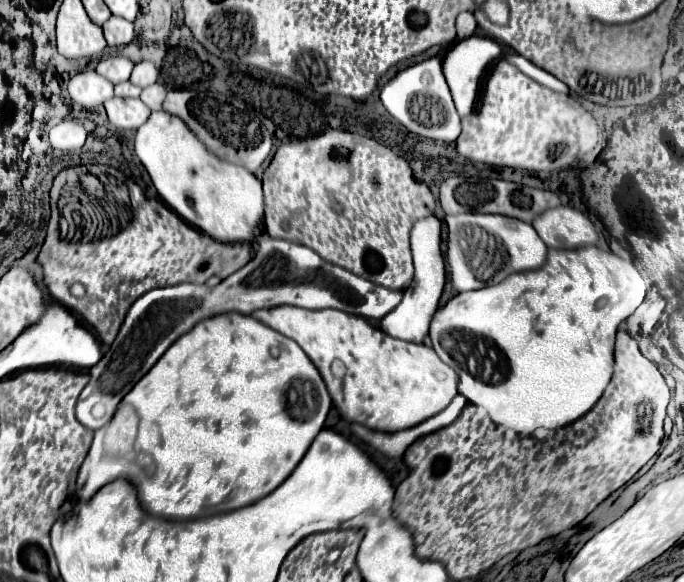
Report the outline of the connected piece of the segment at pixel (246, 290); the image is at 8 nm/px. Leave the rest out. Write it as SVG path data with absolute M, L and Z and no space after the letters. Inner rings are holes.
M268 233L260 235L260 247L254 257L236 273L226 277L216 287L178 283L144 293L126 313L122 329L106 355L90 369L90 381L78 397L76 417L82 425L106 425L116 413L122 397L152 369L152 365L164 355L164 351L198 321L238 311L250 315L256 309L270 309L278 305L294 305L304 309L340 309L344 313L362 315L370 319L382 319L402 299L400 291L390 291L382 285L374 285L338 265L324 261L312 249L290 243L284 239L272 239Z

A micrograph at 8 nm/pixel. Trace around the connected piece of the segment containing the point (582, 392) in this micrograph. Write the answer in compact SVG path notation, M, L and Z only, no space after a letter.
M594 245L580 247L580 249L550 249L548 259L540 269L524 271L524 273L512 273L512 277L506 277L498 285L490 285L490 287L484 287L484 289L478 289L478 291L458 293L442 309L436 311L436 315L430 323L430 339L432 339L432 347L438 353L438 357L460 375L458 391L470 403L484 407L490 413L490 419L494 423L504 425L504 427L508 427L516 433L532 433L538 427L558 429L558 427L564 427L564 425L576 421L578 417L586 415L596 405L596 401L602 397L602 393L604 393L604 389L606 389L606 385L610 383L610 377L612 377L614 337L616 337L618 325L636 311L636 307L644 301L646 291L648 291L648 285L646 285L646 279L640 275L640 271L632 263L616 257L610 251L602 251Z

